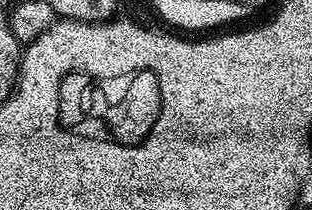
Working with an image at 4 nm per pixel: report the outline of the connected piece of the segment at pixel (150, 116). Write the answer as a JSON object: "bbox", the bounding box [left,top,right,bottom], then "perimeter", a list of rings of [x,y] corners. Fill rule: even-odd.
{"bbox":[54,67,162,150],"perimeter":[[[135,67],[132,71],[120,74],[112,73],[112,75],[104,75],[103,77],[99,74],[86,73],[86,89],[84,89],[84,95],[78,93],[78,121],[70,121],[70,123],[66,123],[66,113],[62,111],[62,113],[58,113],[58,115],[54,117],[54,122],[55,124],[58,124],[59,128],[62,128],[63,132],[66,132],[67,135],[77,135],[80,139],[92,140],[96,142],[97,145],[115,146],[119,150],[121,148],[137,148],[140,144],[145,144],[146,141],[152,139],[152,135],[160,131],[162,103],[161,80],[158,78],[157,72],[152,71],[151,68]]]}

